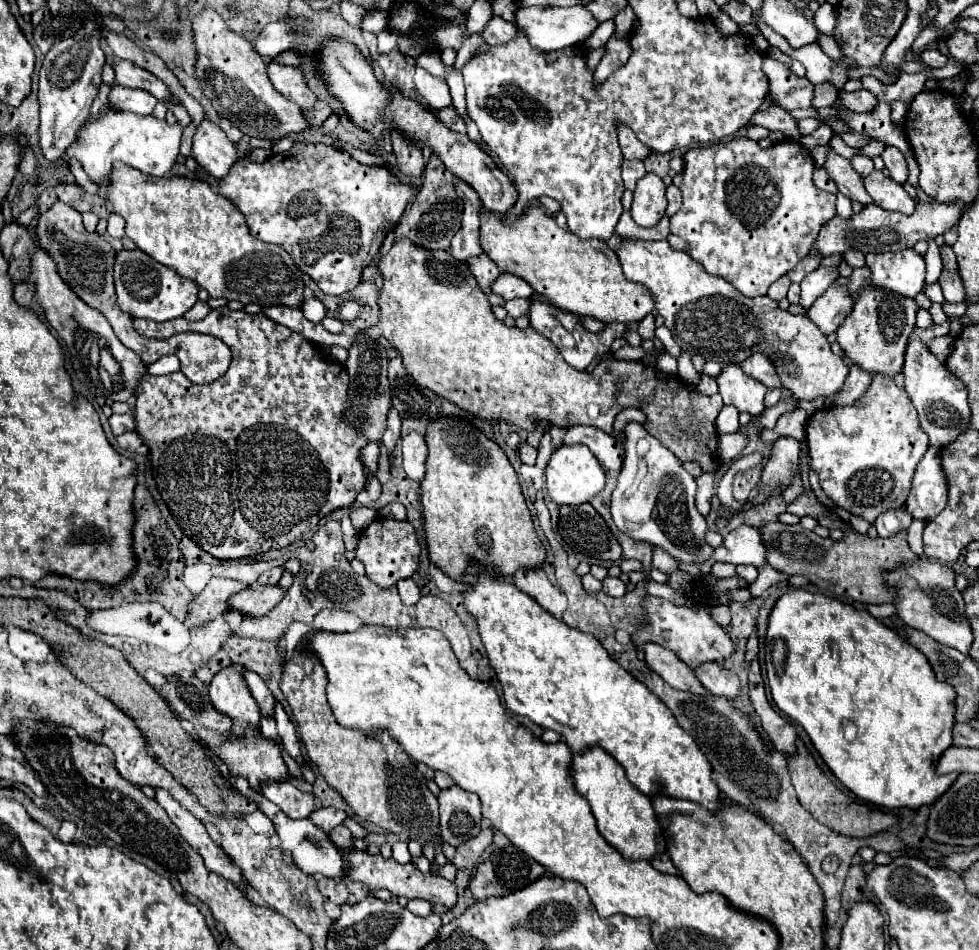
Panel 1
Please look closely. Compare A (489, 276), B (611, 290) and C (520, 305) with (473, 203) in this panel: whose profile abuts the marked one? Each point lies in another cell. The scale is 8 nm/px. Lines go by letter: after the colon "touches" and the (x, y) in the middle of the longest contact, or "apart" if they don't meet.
A: touches (473, 255)
B: touches (478, 230)
C: apart

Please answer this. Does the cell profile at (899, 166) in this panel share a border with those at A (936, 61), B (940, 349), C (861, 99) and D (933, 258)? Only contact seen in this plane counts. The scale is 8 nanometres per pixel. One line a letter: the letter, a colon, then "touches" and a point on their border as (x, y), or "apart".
A: apart
B: apart
C: apart
D: apart

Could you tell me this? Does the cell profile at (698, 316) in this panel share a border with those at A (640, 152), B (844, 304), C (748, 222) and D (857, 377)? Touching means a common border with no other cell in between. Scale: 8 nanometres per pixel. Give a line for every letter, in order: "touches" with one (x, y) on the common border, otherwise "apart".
A: apart
B: touches (815, 325)
C: touches (721, 277)
D: touches (843, 383)

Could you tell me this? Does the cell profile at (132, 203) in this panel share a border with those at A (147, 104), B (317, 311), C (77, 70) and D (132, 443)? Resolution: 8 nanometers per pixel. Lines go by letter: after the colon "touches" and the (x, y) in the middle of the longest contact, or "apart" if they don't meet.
A: apart
B: touches (302, 299)
C: apart
D: apart

